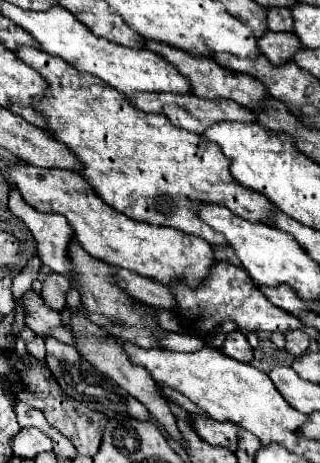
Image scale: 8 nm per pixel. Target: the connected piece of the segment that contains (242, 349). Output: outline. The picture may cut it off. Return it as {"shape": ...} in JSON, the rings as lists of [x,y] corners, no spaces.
{"shape":[[[231,331],[231,333],[227,333],[221,351],[223,351],[225,355],[229,355],[231,359],[241,361],[241,363],[249,363],[249,361],[253,359],[253,349],[251,349],[245,333],[241,333],[241,331]]]}

